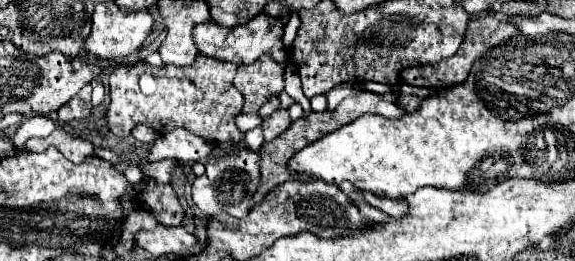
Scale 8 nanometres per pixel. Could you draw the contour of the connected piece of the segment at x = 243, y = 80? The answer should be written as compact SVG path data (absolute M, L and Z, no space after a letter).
M262 55L262 59L258 59L258 63L238 67L238 73L234 77L234 85L244 95L244 113L258 111L264 103L268 103L268 99L272 95L278 95L284 89L284 69L270 55Z

